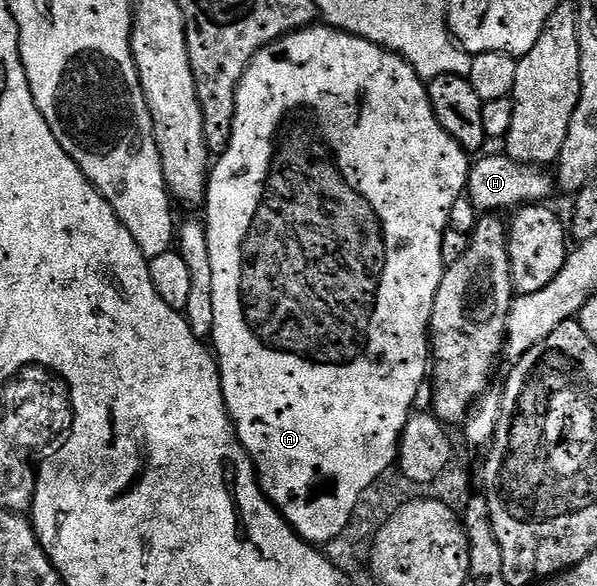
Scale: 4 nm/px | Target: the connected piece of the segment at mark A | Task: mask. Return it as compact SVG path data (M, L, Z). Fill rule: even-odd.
M316 27L302 28L298 32L292 32L289 36L282 37L281 40L276 40L273 44L267 44L250 62L250 66L236 91L234 126L232 127L232 137L228 143L228 149L219 153L217 160L220 161L217 164L215 161L210 168L208 195L206 197L206 209L208 208L206 227L210 250L210 270L214 274L214 330L210 337L210 344L214 349L216 362L220 366L220 381L224 391L224 401L228 407L228 415L232 418L232 424L236 428L236 436L239 438L241 446L246 449L252 460L260 481L260 488L268 497L268 501L280 511L284 521L305 542L313 546L326 546L331 540L338 538L342 534L342 530L346 530L346 526L350 522L358 502L363 500L365 492L397 463L400 435L404 432L409 416L417 407L416 395L419 394L420 387L424 384L424 376L426 380L430 372L430 318L434 310L434 298L438 294L438 286L442 282L446 267L442 262L442 234L446 230L446 222L450 218L450 210L453 208L454 202L458 202L458 198L465 195L468 186L470 156L457 140L450 138L450 134L446 134L446 130L442 130L428 97L428 85L414 70L414 66L410 66L410 62L403 60L396 52L388 52L382 46L378 46L361 36L344 32L341 28Z

